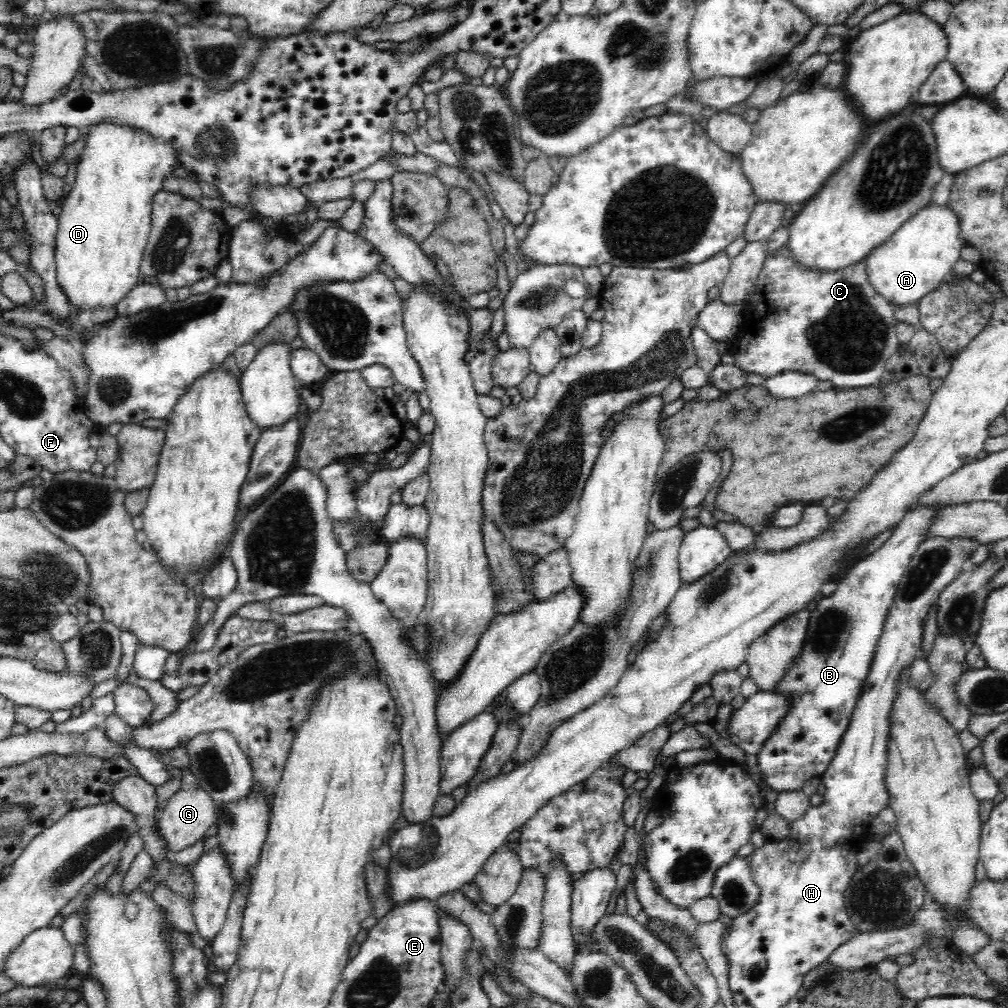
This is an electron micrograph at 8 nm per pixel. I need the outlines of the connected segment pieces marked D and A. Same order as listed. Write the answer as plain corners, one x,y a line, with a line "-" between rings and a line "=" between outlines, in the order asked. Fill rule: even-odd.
99,123
88,127
86,130
86,148
81,154
80,164
77,168
75,183
71,191
65,198
60,214
57,216
58,226
55,238
55,259
56,263
56,281
60,285
60,289
64,291
68,303
72,304
78,312
84,312
100,308
116,308
117,304
138,284
138,274
141,270
141,262
145,254
146,245
151,230
151,213
153,196
162,188
162,178
170,176
174,166
180,164
180,152
176,148
171,147
168,143
157,139
152,135
147,135
145,131
137,130
137,128
129,126
112,125
112,123
=
929,204
912,218
906,219
882,246
872,250
865,258
870,286
892,308
916,305
946,280
954,262
960,258
964,245
960,238
957,214
948,206

